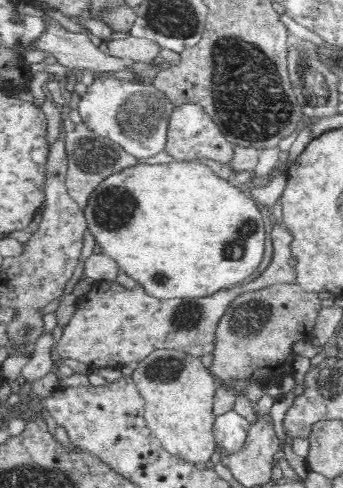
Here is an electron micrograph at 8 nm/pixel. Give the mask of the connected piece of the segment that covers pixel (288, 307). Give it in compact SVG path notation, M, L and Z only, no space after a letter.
M270 283L263 287L248 292L241 292L234 300L230 301L225 313L218 319L215 330L215 346L212 350L214 360L208 368L209 372L218 383L234 391L235 396L247 395L247 392L237 390L233 382L248 382L260 388L266 388L272 380L272 366L284 362L284 358L293 358L292 344L302 340L306 341L313 335L319 312L324 304L320 301L318 293L308 292L296 283Z

